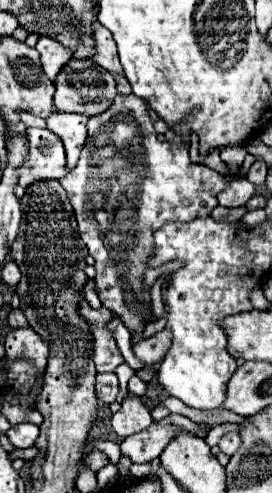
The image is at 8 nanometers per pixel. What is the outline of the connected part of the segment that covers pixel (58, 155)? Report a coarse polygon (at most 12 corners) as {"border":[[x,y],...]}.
{"border":[[28,128],[28,158],[16,170],[22,188],[68,174],[52,130]]}

